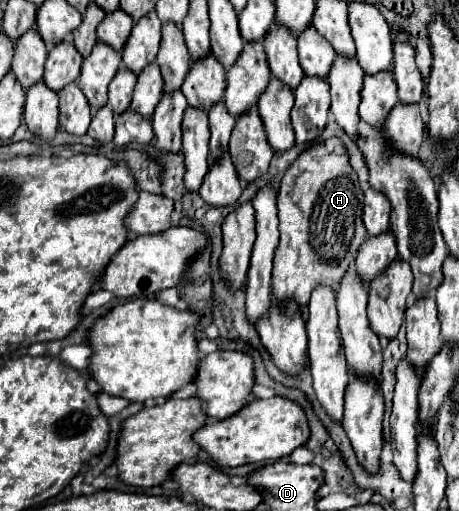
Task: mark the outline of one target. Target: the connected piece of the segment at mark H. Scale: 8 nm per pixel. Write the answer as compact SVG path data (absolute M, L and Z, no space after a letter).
M332 137L308 147L290 165L278 189L280 245L276 249L272 273L272 293L276 303L284 305L294 301L298 311L306 317L310 293L318 285L334 289L340 283L366 239L362 209L364 193L340 139Z

